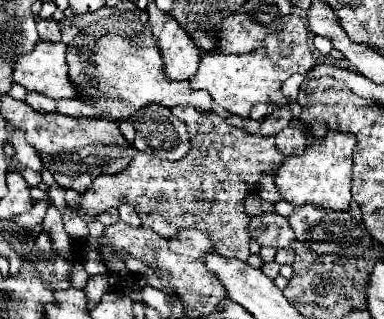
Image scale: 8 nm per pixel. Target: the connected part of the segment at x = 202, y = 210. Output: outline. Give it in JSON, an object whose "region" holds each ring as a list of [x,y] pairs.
{"region":[[[176,105],[170,109],[174,117],[188,125],[190,151],[180,161],[164,161],[148,153],[138,153],[134,161],[120,173],[98,175],[82,193],[76,209],[68,205],[72,215],[100,215],[108,207],[128,203],[134,207],[142,225],[154,229],[162,237],[174,237],[178,229],[198,229],[210,241],[216,253],[246,261],[250,257],[248,217],[244,199],[256,191],[260,173],[276,173],[282,165],[282,153],[274,145],[274,137],[250,135],[224,121],[214,113],[202,113],[196,107]]]}

